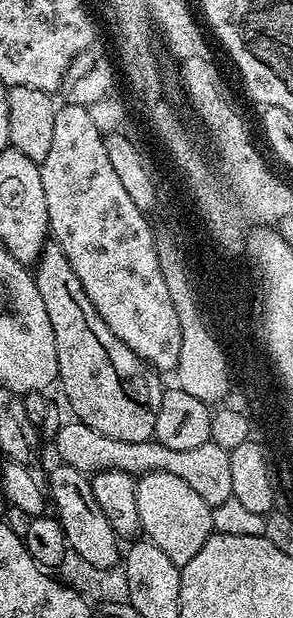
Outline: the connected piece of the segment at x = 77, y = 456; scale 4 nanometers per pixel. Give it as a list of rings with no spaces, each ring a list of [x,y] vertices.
[[[71,419],[63,422],[60,430],[52,437],[52,444],[61,463],[87,474],[108,470],[135,474],[167,472],[176,474],[176,478],[184,478],[184,482],[188,482],[188,486],[192,486],[192,490],[196,490],[196,494],[200,494],[200,498],[204,498],[208,505],[232,499],[230,453],[212,443],[196,446],[193,450],[168,450],[168,446],[159,444],[153,438],[144,442],[120,442],[116,438],[108,438],[108,434],[100,434],[100,430],[92,430],[92,426],[84,426],[80,421]]]

